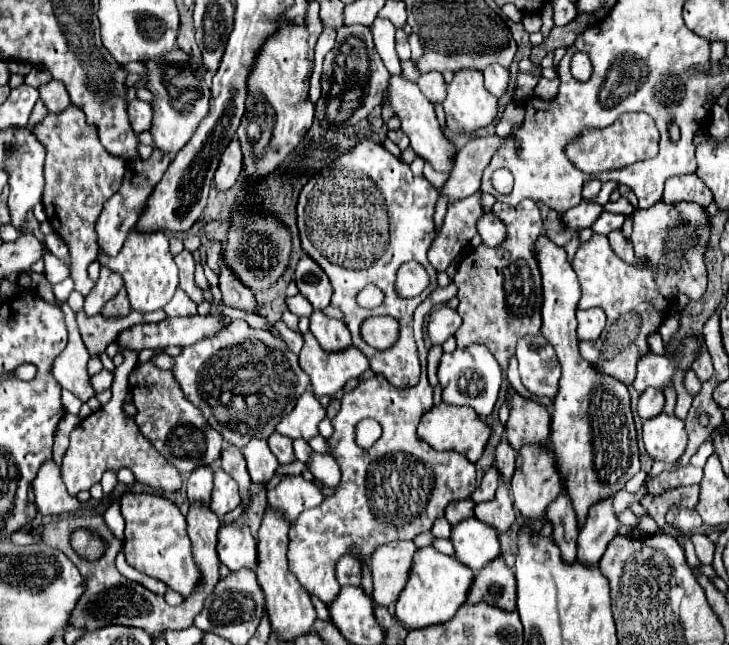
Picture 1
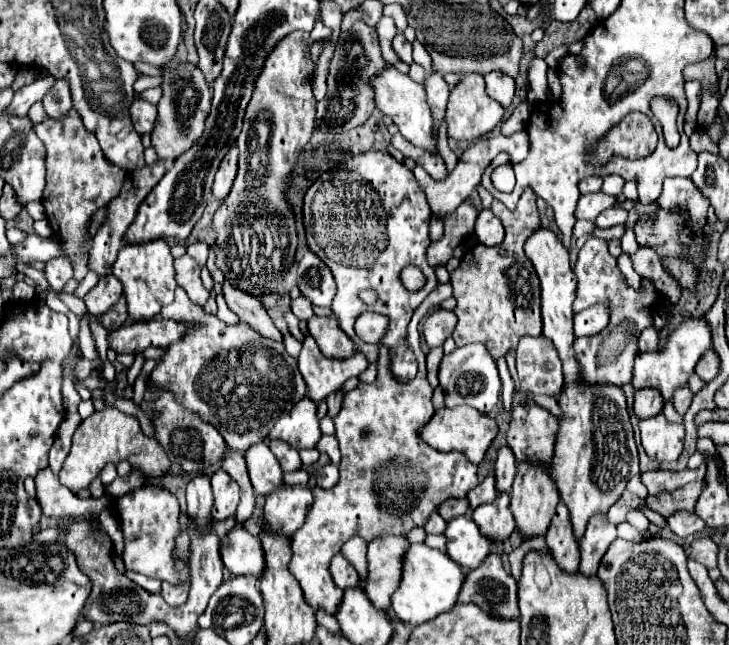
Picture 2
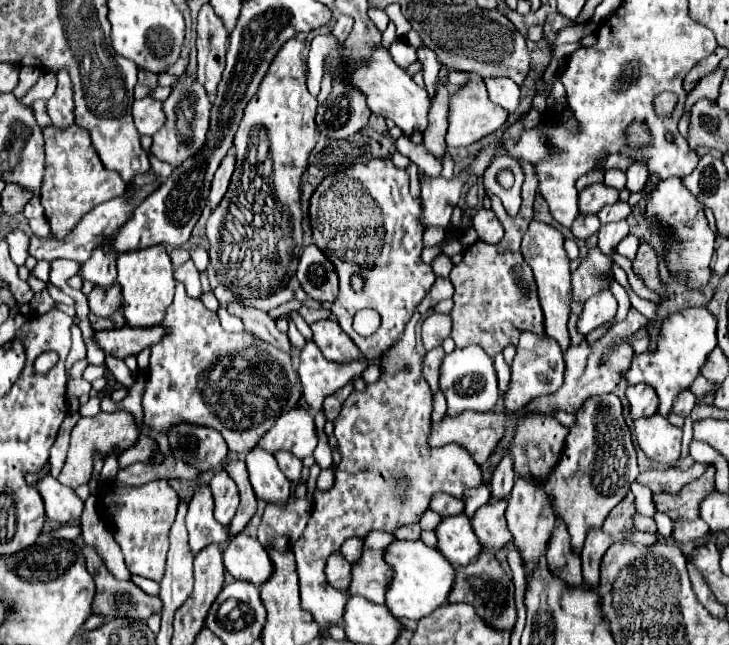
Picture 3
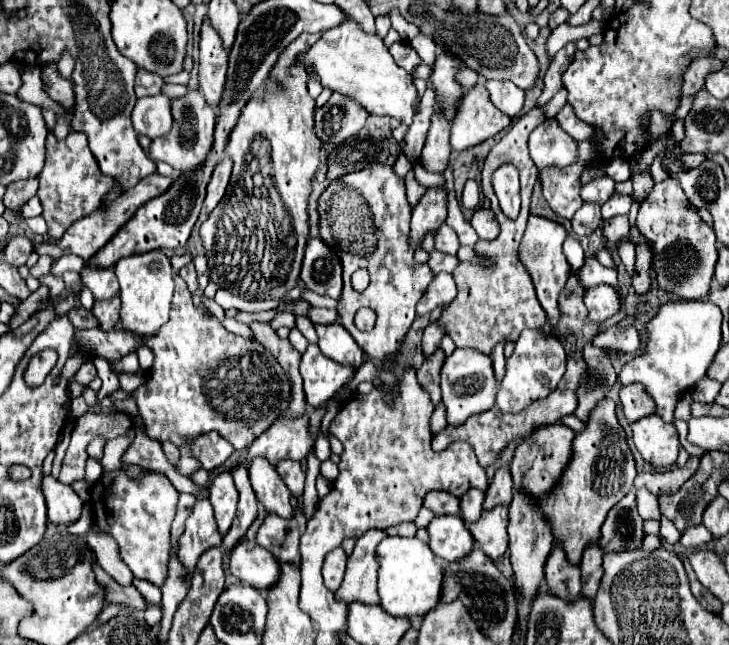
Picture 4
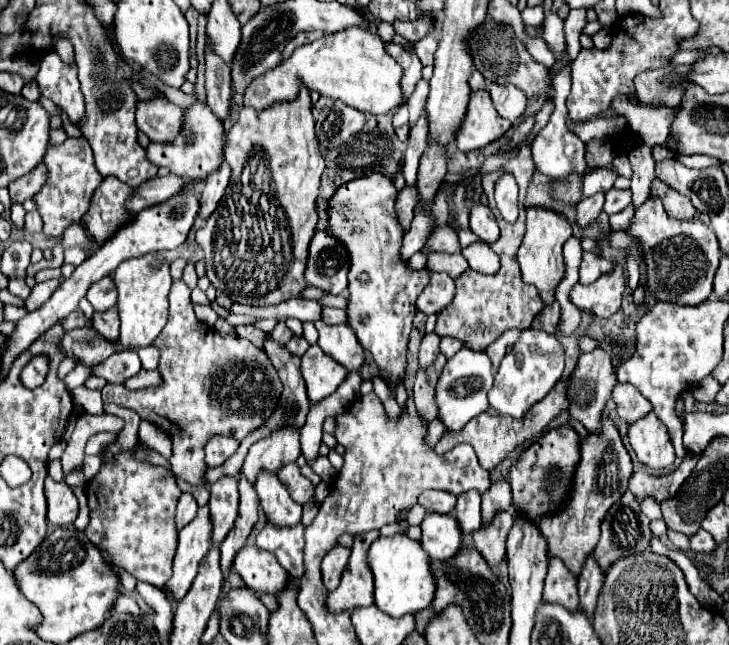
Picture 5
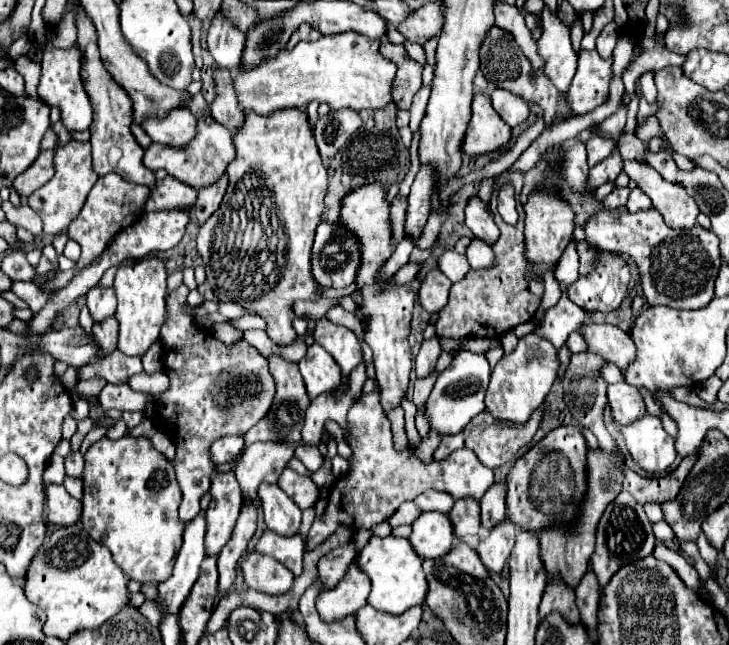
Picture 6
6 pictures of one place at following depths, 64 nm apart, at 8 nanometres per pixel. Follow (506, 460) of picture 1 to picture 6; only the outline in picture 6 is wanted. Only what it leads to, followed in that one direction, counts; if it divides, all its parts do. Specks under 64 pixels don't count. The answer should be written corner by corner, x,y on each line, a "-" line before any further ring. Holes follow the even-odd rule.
494,484
480,500
482,508
482,526
492,528
496,522
504,522
506,518
506,488
504,484

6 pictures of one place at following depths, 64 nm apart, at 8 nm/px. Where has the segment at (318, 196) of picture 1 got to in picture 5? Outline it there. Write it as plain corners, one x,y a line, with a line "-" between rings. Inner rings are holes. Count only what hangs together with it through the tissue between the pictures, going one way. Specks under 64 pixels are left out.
368,174
336,190
328,210
328,232
344,242
352,258
352,270
348,274
348,326
358,336
362,348
374,358
392,396
396,396
396,384
404,380
408,368
408,336
416,314
416,298
428,284
430,274
426,268
412,272
400,260
404,232
394,212
394,200
396,188
388,176
-
360,274
368,274
368,280
360,282

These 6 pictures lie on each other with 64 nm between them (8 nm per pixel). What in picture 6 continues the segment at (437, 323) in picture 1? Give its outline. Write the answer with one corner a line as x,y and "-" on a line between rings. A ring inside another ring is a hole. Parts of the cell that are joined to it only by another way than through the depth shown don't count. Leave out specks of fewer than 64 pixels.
436,338
422,342
422,348
414,360
414,372
418,378
426,378
434,370
440,352
442,352
442,348
440,348
440,342

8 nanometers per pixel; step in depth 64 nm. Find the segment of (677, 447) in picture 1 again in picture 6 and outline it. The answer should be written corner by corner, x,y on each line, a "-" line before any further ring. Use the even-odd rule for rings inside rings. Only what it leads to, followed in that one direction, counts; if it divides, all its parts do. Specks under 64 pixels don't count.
646,414
634,424
622,428
622,434
632,460
650,474
664,472
676,458
674,438
668,438
668,432
656,416

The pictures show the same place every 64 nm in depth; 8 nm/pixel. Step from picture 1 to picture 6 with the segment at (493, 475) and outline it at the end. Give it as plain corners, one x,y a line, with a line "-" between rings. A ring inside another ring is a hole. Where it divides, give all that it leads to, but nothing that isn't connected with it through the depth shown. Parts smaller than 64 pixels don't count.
456,500
454,508
448,512
448,518
454,526
456,538
464,538
468,534
478,534
480,530
480,506
476,500

